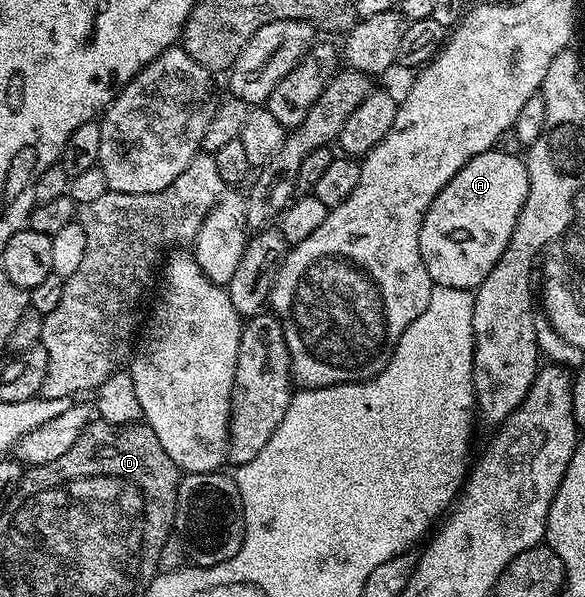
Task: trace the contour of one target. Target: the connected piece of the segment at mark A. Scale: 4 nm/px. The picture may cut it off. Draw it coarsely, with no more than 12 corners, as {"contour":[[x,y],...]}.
{"contour":[[479,153],[419,229],[436,286],[473,291],[511,241],[524,158]]}

